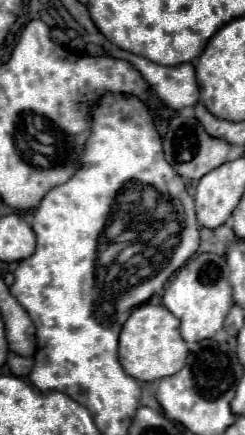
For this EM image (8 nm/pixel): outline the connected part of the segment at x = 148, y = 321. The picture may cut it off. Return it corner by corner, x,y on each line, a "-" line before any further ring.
150,302
136,306
120,332
118,354
124,372
140,382
152,382
176,374
184,366
184,360
188,356
188,346
182,340
178,328
180,320
176,320
176,316
168,312
168,308

